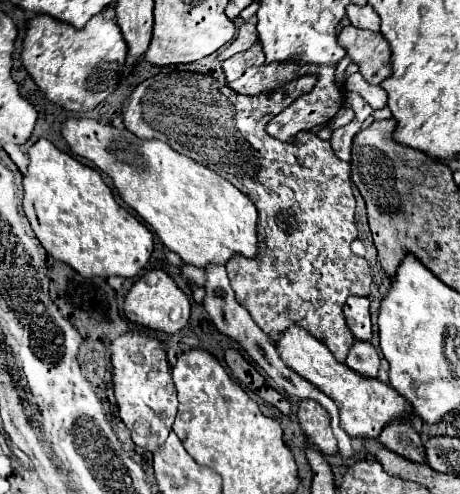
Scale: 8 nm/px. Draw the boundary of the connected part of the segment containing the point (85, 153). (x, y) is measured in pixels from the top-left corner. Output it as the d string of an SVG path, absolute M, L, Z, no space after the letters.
M68 120L62 136L74 154L94 162L114 182L120 198L132 208L186 264L206 268L210 264L226 264L234 256L256 258L258 212L252 200L234 184L178 154L166 142L140 140L126 128L100 124L98 120Z

